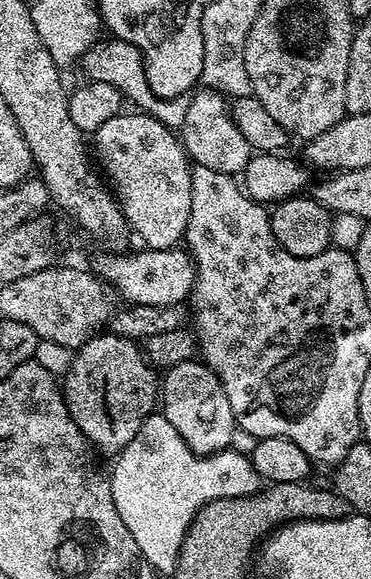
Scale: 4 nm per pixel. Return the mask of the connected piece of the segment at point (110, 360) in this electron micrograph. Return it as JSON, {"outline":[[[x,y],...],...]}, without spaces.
{"outline":[[[108,331],[84,341],[72,357],[65,381],[63,377],[65,403],[71,419],[75,419],[94,450],[116,455],[139,435],[139,427],[158,408],[158,370],[149,364],[136,340]]]}

